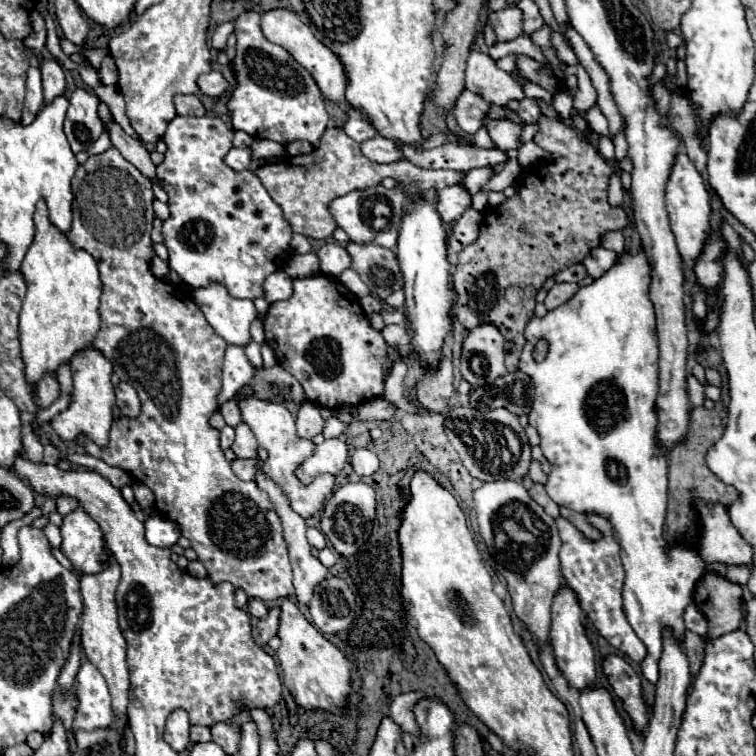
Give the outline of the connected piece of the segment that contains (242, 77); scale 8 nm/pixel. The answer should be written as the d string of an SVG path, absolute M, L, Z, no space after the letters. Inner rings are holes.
M248 11L234 23L238 37L236 53L236 89L228 101L234 131L246 131L252 137L268 137L282 145L290 141L310 141L320 145L320 137L328 123L324 99L312 75L296 63L296 59L276 43L270 43L260 29L260 13Z

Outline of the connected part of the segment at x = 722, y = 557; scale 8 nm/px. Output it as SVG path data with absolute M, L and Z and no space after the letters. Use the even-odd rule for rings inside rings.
M700 507L700 515L704 515L704 539L700 539L698 553L706 565L752 563L752 547L748 547L730 523L728 511L720 511L720 507Z

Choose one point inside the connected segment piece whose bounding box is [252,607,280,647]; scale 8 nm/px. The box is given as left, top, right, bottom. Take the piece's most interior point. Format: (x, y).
(268, 627)

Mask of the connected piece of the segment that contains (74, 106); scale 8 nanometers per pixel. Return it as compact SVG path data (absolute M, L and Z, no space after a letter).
M76 89L70 97L64 131L74 153L88 149L104 131L104 123L98 115L100 99L88 89Z

